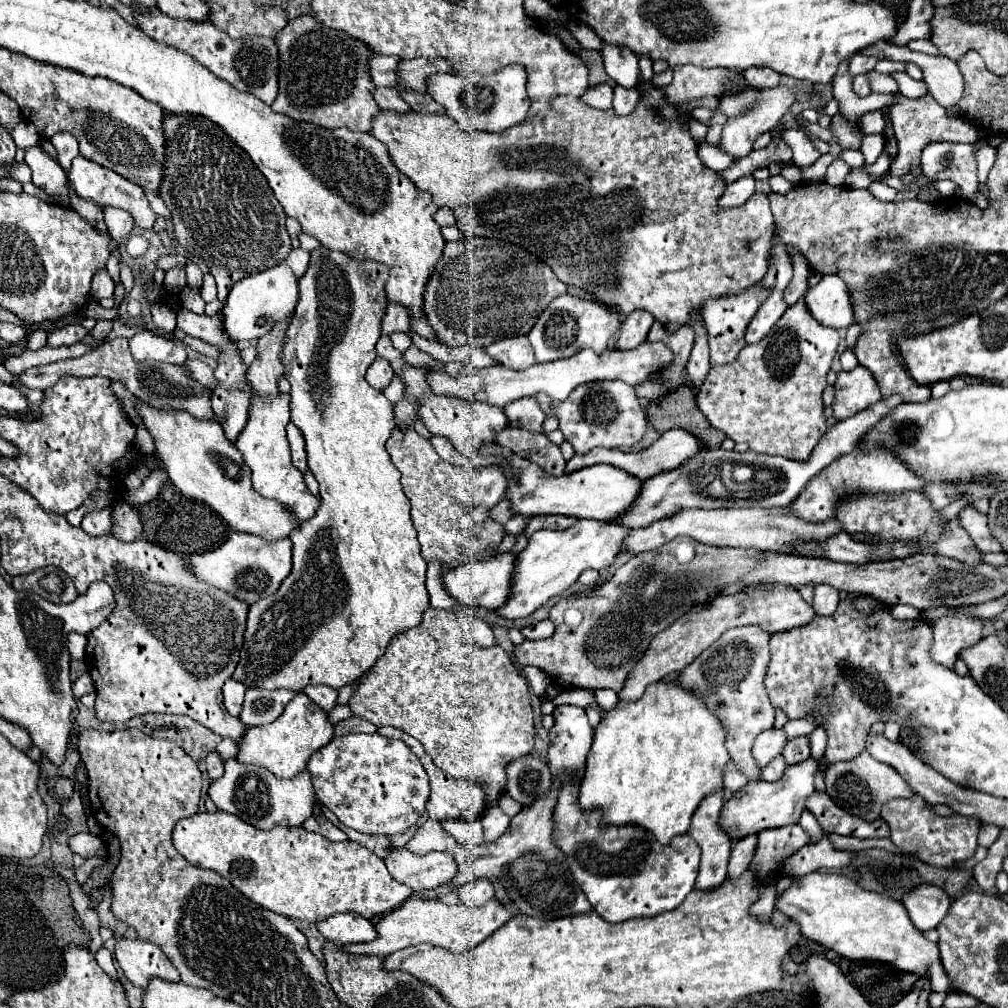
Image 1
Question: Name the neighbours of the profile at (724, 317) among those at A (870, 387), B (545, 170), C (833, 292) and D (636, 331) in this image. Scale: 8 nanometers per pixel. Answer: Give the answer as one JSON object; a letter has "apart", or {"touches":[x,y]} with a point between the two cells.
{"A":"apart","B":{"touches":[727,294]},"C":"apart","D":"apart"}

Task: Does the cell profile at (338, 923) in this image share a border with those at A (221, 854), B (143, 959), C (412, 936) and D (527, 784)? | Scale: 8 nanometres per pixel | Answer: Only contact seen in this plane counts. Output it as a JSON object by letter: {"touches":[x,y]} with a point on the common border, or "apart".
{"A":{"touches":[345,912]},"B":"apart","C":{"touches":[363,942]},"D":"apart"}

